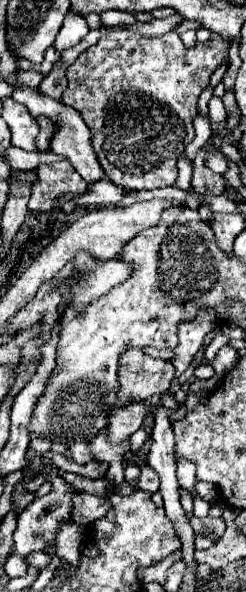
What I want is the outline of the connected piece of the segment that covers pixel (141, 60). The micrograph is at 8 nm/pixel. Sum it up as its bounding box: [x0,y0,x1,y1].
[62,29,228,191]

